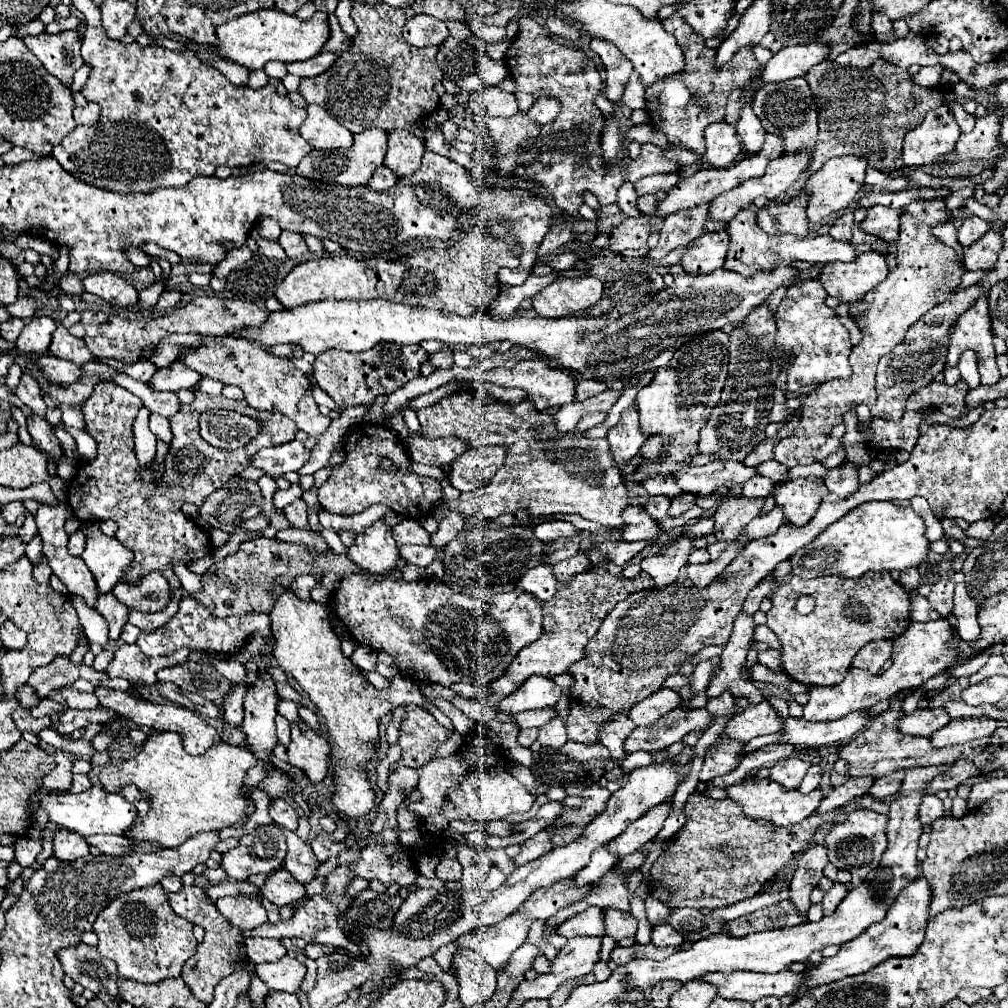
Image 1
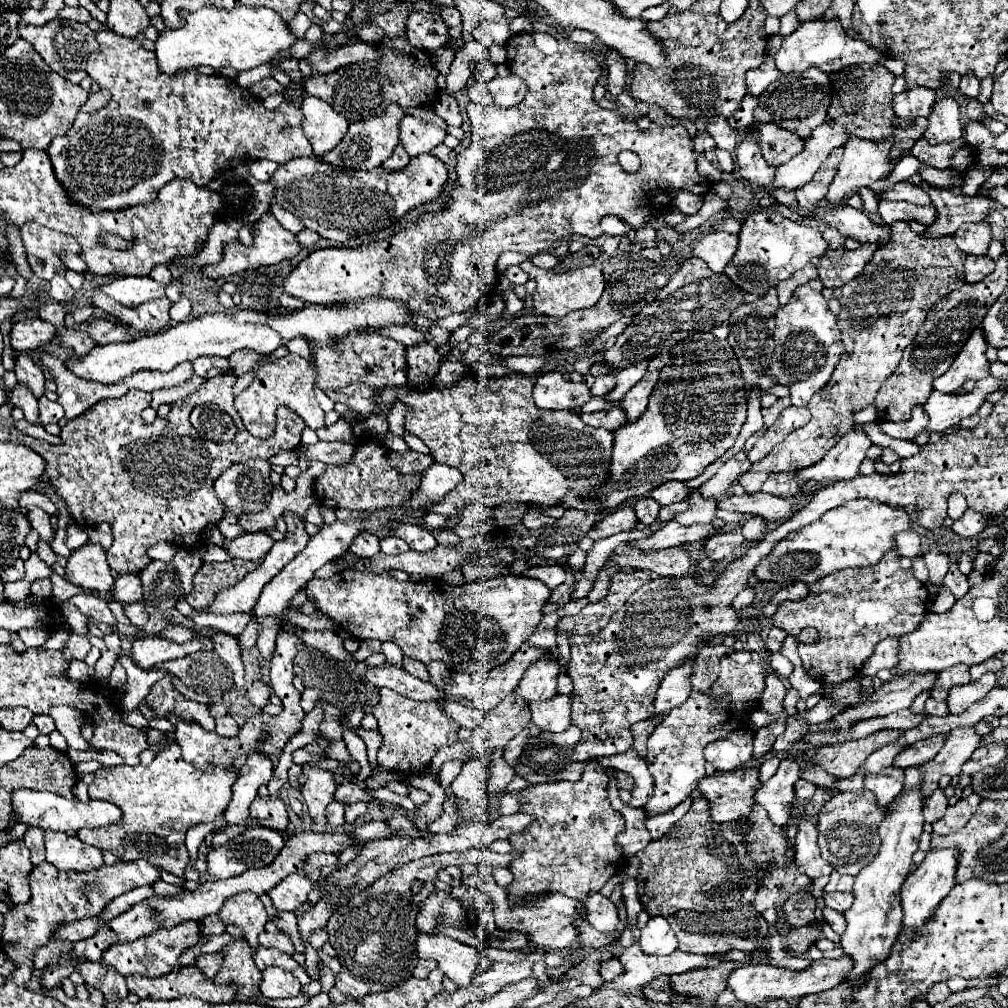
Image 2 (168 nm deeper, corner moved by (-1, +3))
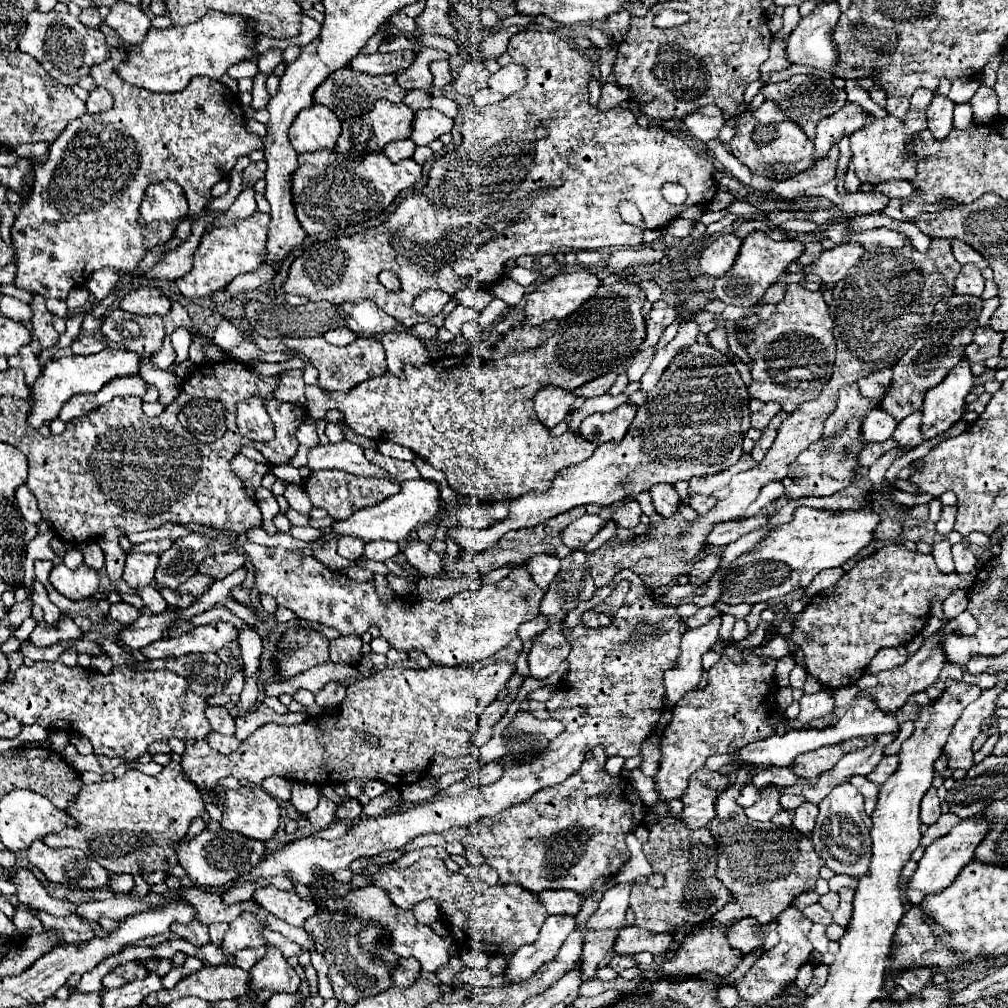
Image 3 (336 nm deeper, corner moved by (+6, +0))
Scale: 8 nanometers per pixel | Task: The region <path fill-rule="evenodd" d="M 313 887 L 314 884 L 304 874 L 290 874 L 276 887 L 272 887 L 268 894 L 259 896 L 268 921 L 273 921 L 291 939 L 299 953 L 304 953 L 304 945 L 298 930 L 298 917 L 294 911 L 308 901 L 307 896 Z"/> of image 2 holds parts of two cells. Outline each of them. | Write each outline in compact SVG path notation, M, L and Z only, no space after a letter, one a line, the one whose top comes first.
M290 874L276 887L272 887L268 896L278 911L294 912L308 901L307 896L313 887L314 884L304 874Z
M268 894L260 895L259 899L263 902L268 921L273 921L274 925L291 939L297 952L304 953L304 945L298 930L298 917L295 916L295 913L278 911Z

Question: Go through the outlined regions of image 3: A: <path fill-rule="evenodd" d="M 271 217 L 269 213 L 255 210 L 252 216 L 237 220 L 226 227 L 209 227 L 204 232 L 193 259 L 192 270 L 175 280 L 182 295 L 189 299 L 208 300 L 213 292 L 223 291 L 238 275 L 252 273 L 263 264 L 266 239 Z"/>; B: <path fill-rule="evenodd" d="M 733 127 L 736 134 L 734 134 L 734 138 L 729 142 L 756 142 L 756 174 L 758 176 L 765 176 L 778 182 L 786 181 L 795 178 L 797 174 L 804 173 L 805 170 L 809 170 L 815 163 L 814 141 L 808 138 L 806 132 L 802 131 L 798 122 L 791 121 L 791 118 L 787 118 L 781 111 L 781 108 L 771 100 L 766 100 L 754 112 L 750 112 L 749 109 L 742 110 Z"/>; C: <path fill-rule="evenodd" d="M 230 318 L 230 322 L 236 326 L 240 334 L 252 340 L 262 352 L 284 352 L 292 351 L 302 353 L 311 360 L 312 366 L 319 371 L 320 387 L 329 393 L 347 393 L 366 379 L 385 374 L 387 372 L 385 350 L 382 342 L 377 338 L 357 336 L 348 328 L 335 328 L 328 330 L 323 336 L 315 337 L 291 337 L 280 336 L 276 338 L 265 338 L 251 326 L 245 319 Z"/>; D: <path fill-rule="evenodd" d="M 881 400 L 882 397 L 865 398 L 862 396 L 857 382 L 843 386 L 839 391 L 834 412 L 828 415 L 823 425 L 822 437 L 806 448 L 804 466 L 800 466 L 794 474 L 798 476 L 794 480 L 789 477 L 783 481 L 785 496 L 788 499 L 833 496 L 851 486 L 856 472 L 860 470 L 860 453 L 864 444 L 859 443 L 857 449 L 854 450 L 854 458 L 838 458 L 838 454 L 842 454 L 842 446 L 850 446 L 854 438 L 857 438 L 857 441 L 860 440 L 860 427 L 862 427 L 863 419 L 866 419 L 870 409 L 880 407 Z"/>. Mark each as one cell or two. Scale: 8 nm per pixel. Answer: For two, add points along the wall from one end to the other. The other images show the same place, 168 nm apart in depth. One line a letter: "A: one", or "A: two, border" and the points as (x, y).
A: one
B: one
C: two, border (358, 336), (346, 345), (335, 345), (322, 337)
D: one

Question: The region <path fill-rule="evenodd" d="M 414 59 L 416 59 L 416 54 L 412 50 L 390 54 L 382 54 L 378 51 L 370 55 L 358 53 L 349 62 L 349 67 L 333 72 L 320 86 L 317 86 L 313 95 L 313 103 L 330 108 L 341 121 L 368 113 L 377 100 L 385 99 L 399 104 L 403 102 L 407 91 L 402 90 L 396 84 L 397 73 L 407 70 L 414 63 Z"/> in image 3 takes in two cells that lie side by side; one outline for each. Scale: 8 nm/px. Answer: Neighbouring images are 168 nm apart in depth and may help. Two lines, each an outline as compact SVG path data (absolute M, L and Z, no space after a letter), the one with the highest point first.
M402 50L390 54L382 54L378 51L370 55L358 53L349 62L349 67L369 76L381 76L407 70L414 63L414 59L416 59L416 54L412 50Z
M350 67L341 68L337 72L333 72L320 86L317 86L313 95L313 103L330 108L341 121L362 116L373 108L377 100L385 99L394 104L403 102L407 91L402 90L396 84L396 77L397 74L394 73L369 76L363 72L352 70Z

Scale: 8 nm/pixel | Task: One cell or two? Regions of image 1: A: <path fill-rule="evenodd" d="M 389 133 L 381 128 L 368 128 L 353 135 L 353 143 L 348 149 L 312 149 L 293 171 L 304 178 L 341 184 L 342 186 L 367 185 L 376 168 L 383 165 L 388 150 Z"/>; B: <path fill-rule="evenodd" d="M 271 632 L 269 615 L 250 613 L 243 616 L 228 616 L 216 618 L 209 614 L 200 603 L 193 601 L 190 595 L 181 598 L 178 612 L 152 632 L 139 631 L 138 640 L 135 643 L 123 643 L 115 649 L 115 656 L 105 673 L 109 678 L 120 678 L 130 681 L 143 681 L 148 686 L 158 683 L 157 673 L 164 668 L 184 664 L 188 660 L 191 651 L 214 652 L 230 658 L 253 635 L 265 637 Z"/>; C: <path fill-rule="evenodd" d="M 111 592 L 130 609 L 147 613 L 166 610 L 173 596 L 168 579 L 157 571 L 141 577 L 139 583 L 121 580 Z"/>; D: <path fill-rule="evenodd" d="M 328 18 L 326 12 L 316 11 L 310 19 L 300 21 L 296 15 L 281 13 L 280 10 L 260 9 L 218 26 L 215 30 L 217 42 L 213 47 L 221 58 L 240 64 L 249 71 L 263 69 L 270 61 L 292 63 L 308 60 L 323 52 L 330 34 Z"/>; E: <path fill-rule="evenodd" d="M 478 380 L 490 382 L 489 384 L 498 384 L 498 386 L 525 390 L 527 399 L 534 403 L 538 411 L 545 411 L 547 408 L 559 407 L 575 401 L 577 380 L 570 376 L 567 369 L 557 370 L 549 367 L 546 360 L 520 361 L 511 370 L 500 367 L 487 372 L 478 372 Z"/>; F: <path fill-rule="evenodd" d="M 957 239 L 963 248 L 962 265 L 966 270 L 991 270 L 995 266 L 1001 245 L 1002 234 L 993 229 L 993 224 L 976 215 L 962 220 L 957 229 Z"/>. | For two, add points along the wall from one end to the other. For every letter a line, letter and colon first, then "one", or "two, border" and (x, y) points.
A: one
B: two, border (135, 642), (150, 656), (168, 654), (182, 646), (188, 646), (191, 650)
C: one
D: one
E: one
F: two, border (993, 229), (990, 229), (978, 240), (964, 248)

